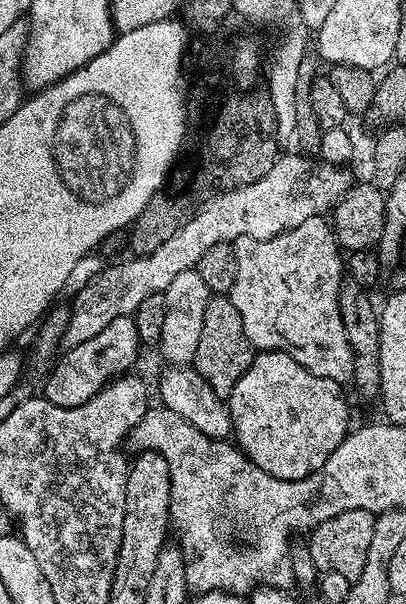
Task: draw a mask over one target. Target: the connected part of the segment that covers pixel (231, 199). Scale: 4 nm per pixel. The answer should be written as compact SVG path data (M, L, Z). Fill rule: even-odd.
M281 154L266 177L245 187L235 187L233 191L223 191L208 200L193 219L186 221L186 225L182 225L182 229L178 229L178 233L168 238L159 249L154 249L154 253L129 258L129 263L116 263L106 268L97 279L90 280L70 299L72 312L63 346L82 345L82 341L98 337L114 317L135 316L138 305L142 305L146 297L163 295L170 281L174 281L178 273L193 270L198 261L202 261L202 253L213 245L235 244L242 237L269 239L302 225L302 221L310 221L310 217L315 215L327 216L348 192L350 180L347 173L331 162L315 163L308 159L312 157L295 154Z

